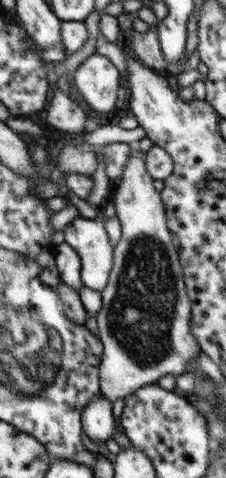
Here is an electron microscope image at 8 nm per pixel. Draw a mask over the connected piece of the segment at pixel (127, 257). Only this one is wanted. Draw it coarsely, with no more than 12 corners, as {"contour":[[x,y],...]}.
{"contour":[[139,147],[96,318],[112,404],[193,371],[183,268]]}

